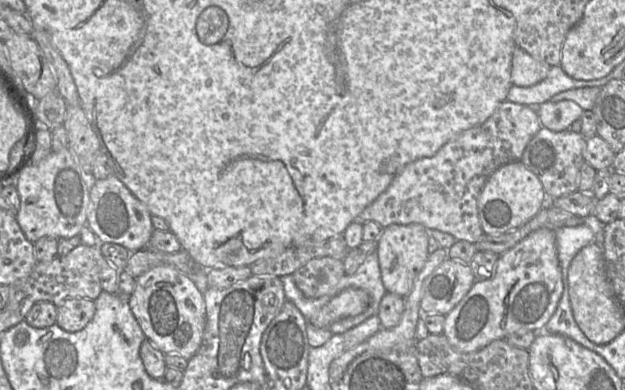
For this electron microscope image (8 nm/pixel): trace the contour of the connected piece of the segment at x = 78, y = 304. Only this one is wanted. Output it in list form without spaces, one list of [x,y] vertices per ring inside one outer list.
[[[73,298],[57,306],[56,324],[67,332],[82,330],[94,317],[95,303],[89,298]]]

